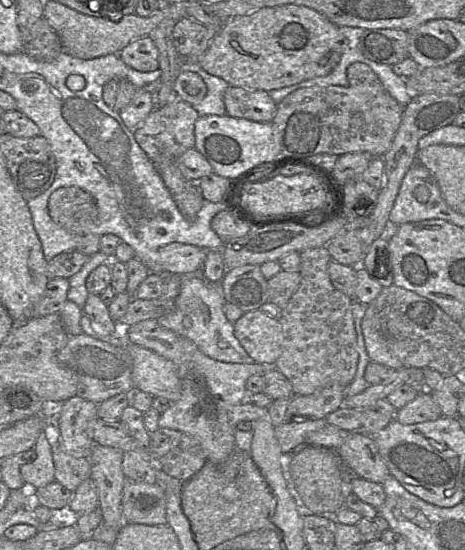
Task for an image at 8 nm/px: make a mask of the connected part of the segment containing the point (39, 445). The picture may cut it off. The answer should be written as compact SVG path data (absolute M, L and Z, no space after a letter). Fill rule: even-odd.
M49 425L40 433L33 447L36 459L21 467L21 477L25 484L35 488L44 487L55 480L55 466L52 448L58 442L58 428Z

